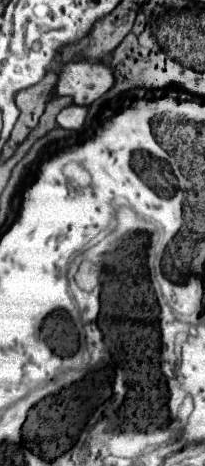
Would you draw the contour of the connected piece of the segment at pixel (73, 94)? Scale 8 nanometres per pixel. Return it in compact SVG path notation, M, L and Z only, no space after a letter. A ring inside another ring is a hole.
M79 59L59 69L53 97L71 97L75 105L91 105L95 99L105 95L113 83L113 69L107 63Z

